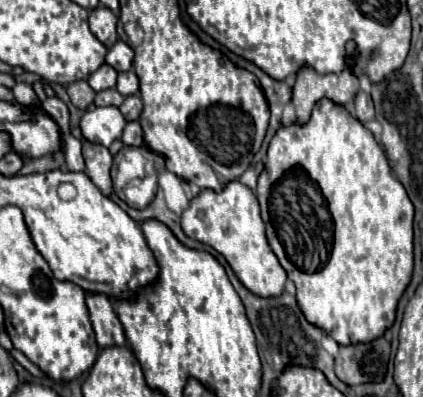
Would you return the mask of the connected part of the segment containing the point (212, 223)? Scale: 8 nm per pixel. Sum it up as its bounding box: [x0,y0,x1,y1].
[182,182,286,298]

